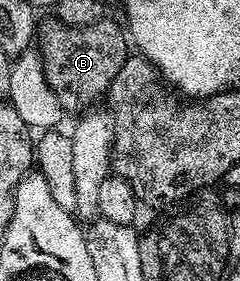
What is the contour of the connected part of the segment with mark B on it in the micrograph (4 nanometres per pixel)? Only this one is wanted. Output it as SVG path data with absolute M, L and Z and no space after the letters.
M110 17L88 27L76 29L55 19L49 21L38 31L38 43L44 46L43 52L46 54L44 74L65 112L83 112L91 106L90 103L107 94L114 76L122 69L122 63L130 55L127 34L121 24L119 27Z

